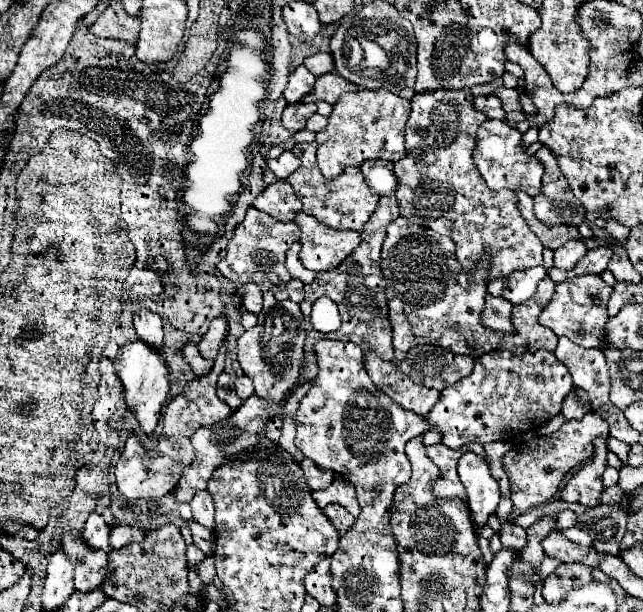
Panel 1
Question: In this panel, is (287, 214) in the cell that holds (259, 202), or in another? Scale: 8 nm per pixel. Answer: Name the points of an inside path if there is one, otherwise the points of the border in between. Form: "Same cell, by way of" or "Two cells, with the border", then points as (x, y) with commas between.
Same cell, by way of (284, 209)

